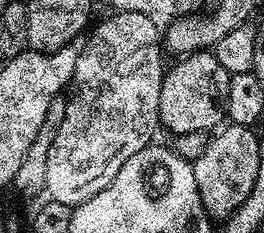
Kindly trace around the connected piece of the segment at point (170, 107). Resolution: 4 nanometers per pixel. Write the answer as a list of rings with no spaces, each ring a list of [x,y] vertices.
[[[208,49],[196,50],[175,61],[178,62],[173,66],[171,64],[165,70],[162,89],[159,90],[160,127],[163,130],[168,129],[173,136],[188,132],[215,130],[224,121],[224,111],[220,106],[220,88],[222,85],[220,78],[224,72],[218,65],[215,52]]]

